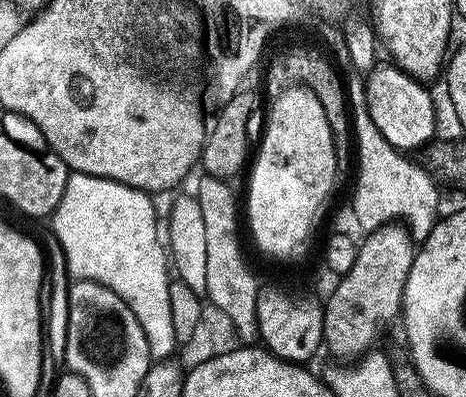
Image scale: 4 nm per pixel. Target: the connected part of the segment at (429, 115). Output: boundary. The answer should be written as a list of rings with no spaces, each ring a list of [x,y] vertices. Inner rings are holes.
[[[391,61],[377,62],[373,69],[367,72],[365,78],[366,105],[369,109],[370,120],[374,121],[378,130],[397,151],[401,153],[412,153],[419,143],[433,142],[432,134],[436,131],[436,107],[432,104],[432,99],[421,82],[412,79],[409,75],[401,71],[395,63]]]

